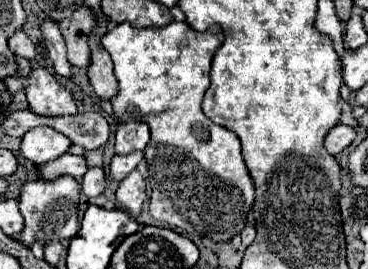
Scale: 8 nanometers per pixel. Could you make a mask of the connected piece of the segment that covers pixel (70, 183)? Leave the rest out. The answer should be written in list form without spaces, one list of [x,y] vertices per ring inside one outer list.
[[[73,177],[25,183],[21,189],[21,197],[19,197],[19,211],[25,217],[25,229],[17,237],[17,241],[29,247],[35,241],[49,243],[53,239],[71,239],[79,231],[79,219],[77,219],[79,191],[81,187]]]

